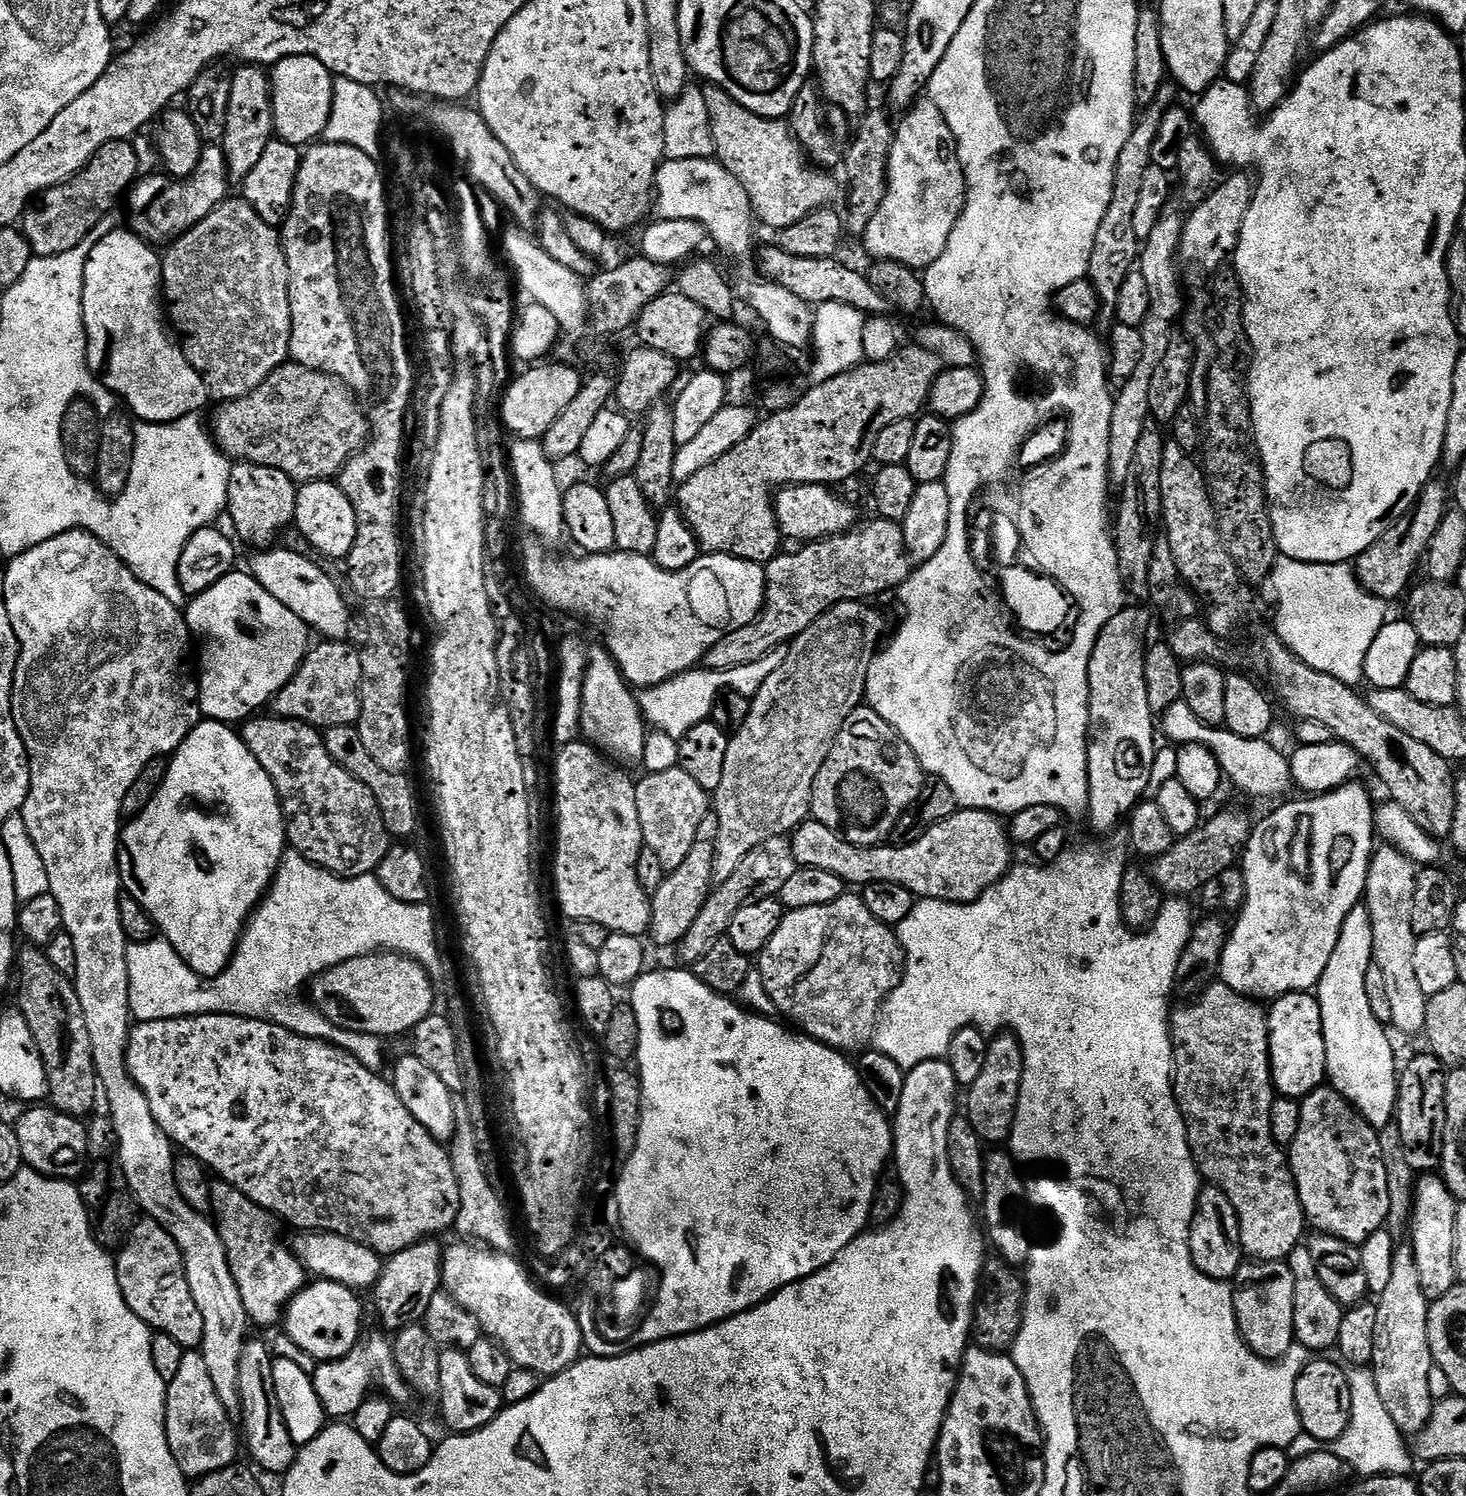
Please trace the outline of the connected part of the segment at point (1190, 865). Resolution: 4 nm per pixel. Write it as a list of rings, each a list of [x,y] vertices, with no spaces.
[[[1220,812],[1209,820],[1207,817],[1192,832],[1183,833],[1172,849],[1159,856],[1155,861],[1155,875],[1169,893],[1179,894],[1184,898],[1191,897],[1191,892],[1206,887],[1211,880],[1212,883],[1219,881],[1224,871],[1237,867],[1238,861],[1245,855],[1253,840],[1252,820],[1246,813]]]

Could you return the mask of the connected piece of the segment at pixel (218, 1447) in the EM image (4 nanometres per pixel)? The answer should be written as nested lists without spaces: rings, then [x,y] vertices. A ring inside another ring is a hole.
[[[188,1350],[176,1376],[168,1385],[168,1434],[184,1475],[189,1478],[208,1476],[237,1463],[236,1455],[242,1452],[242,1436],[232,1425],[232,1416],[220,1397],[222,1391],[212,1365],[203,1351]]]

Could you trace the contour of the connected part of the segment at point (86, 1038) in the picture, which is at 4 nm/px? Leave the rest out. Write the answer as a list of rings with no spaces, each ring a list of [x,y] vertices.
[[[28,946],[25,952],[23,949],[19,953],[18,964],[19,967],[24,967],[24,988],[26,990],[22,1015],[27,1018],[30,1030],[35,1032],[41,1051],[49,1064],[51,1103],[59,1112],[66,1112],[77,1118],[87,1117],[87,1112],[96,1104],[96,1092],[98,1096],[102,1085],[96,1075],[96,1062],[90,1040],[88,1020],[84,1016],[82,1002],[78,1002],[78,990],[73,977],[65,969],[57,966],[47,951],[36,946]]]

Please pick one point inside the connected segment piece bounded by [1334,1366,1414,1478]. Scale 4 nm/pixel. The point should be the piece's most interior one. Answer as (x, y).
(1373, 1443)

